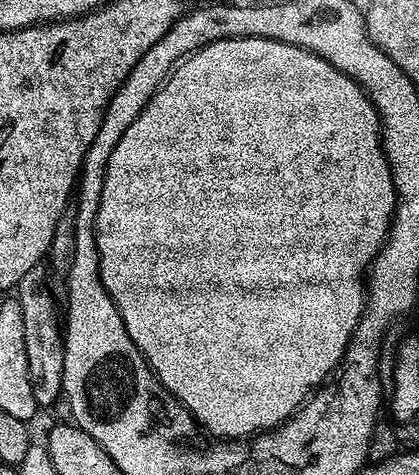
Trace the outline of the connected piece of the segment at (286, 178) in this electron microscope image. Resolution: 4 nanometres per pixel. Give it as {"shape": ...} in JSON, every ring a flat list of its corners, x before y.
{"shape":[[237,37,225,41,213,41,205,45,200,51,194,51,187,59,183,60,174,71,168,75,159,92,152,97,149,105,125,129,125,137,117,141,117,149,109,157,109,165,105,169,105,181,101,189,101,201,95,218,95,244,99,254,99,280,103,282,103,288,109,293,113,305,117,305,117,313,121,313,121,321,125,321,125,329,129,337,133,337,133,345,145,357,145,361,151,366,151,372,161,381,161,385,181,405,204,432,207,431,219,441,246,441,262,432,274,431,283,426,320,387,324,386,338,372,340,363,343,362,343,354,357,329,357,325,363,316,365,306,365,276,368,274,371,262,377,257,377,253,383,248,383,242,391,228,391,218,395,215,395,182,391,176,391,166,387,163,387,154,383,151,383,132,379,125,379,114,371,99,363,88,357,85,341,69,329,65,317,53,301,49,297,45,289,45,272,39,261,37]]}

